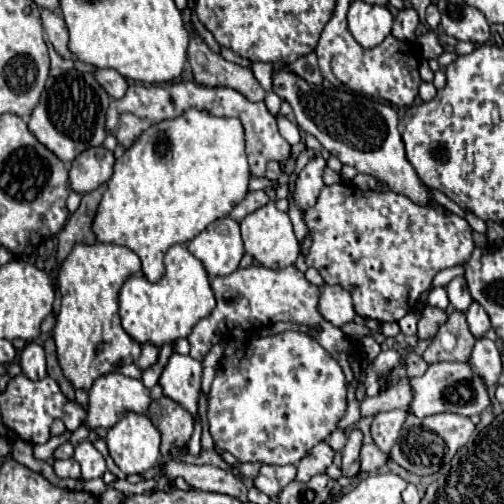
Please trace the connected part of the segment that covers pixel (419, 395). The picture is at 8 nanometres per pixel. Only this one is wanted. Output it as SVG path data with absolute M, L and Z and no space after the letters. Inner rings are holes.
M466 362L430 364L422 376L408 378L408 382L412 388L412 402L408 406L408 412L418 418L426 418L440 412L456 412L462 416L472 416L480 414L490 404L486 384L482 384L482 378Z

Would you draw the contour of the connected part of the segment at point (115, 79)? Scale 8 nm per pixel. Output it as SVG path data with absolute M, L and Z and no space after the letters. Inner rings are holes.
M98 68L94 72L94 78L108 92L110 98L122 98L126 94L128 84L126 84L126 80L116 70L102 70L102 68Z

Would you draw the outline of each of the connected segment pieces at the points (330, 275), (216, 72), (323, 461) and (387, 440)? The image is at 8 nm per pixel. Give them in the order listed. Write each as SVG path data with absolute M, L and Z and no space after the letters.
M332 184L324 186L314 208L304 212L304 222L308 232L314 238L306 264L316 268L326 284L342 284L352 290L356 314L376 320L376 322L398 322L406 312L416 306L418 296L430 288L432 278L444 270L458 264L464 264L474 250L472 228L468 222L444 210L436 202L420 206L408 196L398 192L376 192L376 190L358 190L352 184Z
M190 10L181 12L186 28L190 30L190 48L188 48L188 62L192 64L192 74L198 84L204 86L226 86L234 88L244 94L250 102L262 102L266 92L254 78L250 68L238 66L234 62L224 60L220 54L214 54L206 42L192 32L190 28Z
M328 442L316 444L310 454L306 454L300 462L298 462L298 474L296 480L298 482L308 482L312 476L326 472L326 468L332 464L334 458L334 450L328 446Z
M404 410L380 412L380 414L374 416L370 434L372 434L374 444L376 444L384 454L388 454L388 452L392 450L392 446L396 444L404 420L406 420L406 412L404 412Z

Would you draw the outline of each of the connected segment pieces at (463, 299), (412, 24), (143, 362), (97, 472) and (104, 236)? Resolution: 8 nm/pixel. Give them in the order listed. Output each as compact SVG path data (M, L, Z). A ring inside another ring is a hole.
M456 276L456 278L446 286L446 290L448 290L448 300L450 300L450 304L454 306L454 310L466 312L468 306L472 304L472 300L470 300L470 294L466 292L466 282L462 280L462 276Z
M406 8L402 10L396 20L394 20L394 26L392 26L392 36L402 40L402 42L414 42L416 40L416 30L418 26L418 14L414 8Z
M144 344L144 346L142 346L140 360L138 360L136 364L138 364L142 370L146 370L148 366L152 366L152 364L156 362L156 358L158 358L158 348L152 346L152 344Z
M84 440L76 446L74 450L74 460L80 464L82 468L82 478L90 480L90 478L100 478L106 472L106 460L102 458L102 454L92 446L92 442Z
M188 110L180 118L162 120L148 128L140 140L114 162L114 174L108 180L108 190L98 206L92 232L102 244L126 246L142 260L142 274L148 282L158 282L164 272L162 258L174 244L186 244L198 236L210 222L224 218L248 192L248 160L244 152L242 124L234 118L218 118L208 112Z

